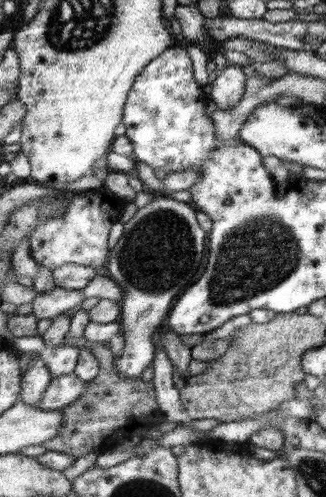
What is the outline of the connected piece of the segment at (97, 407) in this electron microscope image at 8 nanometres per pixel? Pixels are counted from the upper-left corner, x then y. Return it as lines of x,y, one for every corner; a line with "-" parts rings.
102,351
102,375
95,377
89,382
85,392
70,405
62,409
65,415
63,429
57,437
48,441
45,446
50,451
58,451
64,455
72,455
74,459
84,457
86,454
99,453
107,451
116,443
126,440
133,432
140,432
151,425
161,417
159,405
157,402
157,391
154,387
153,380
146,382
142,378
125,378
118,375
114,369
114,353

